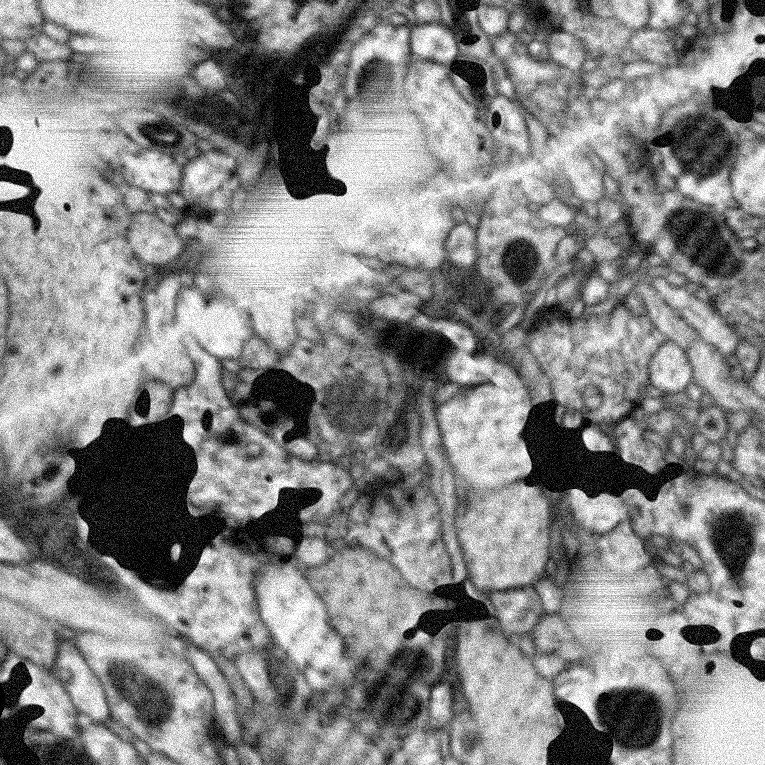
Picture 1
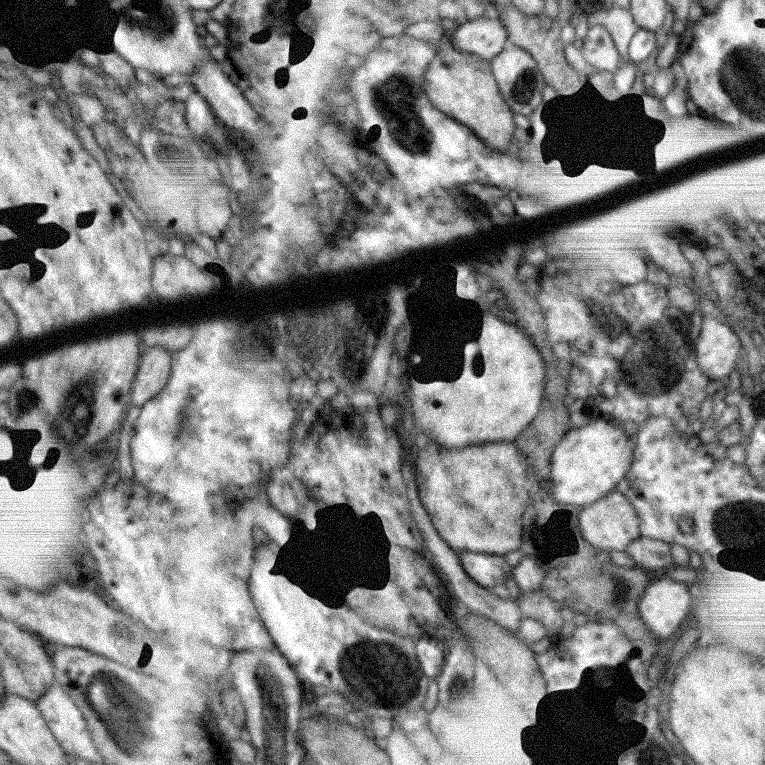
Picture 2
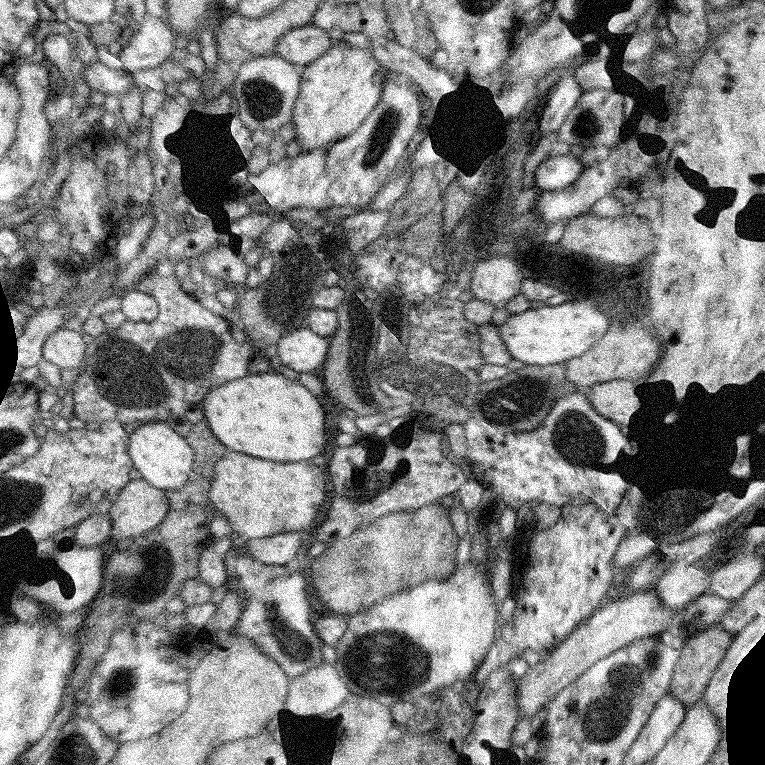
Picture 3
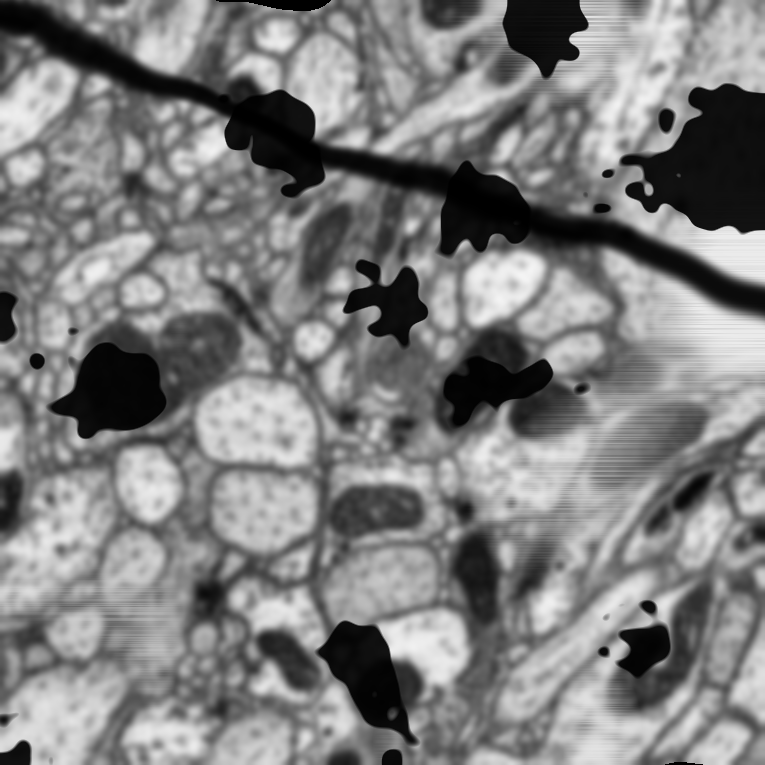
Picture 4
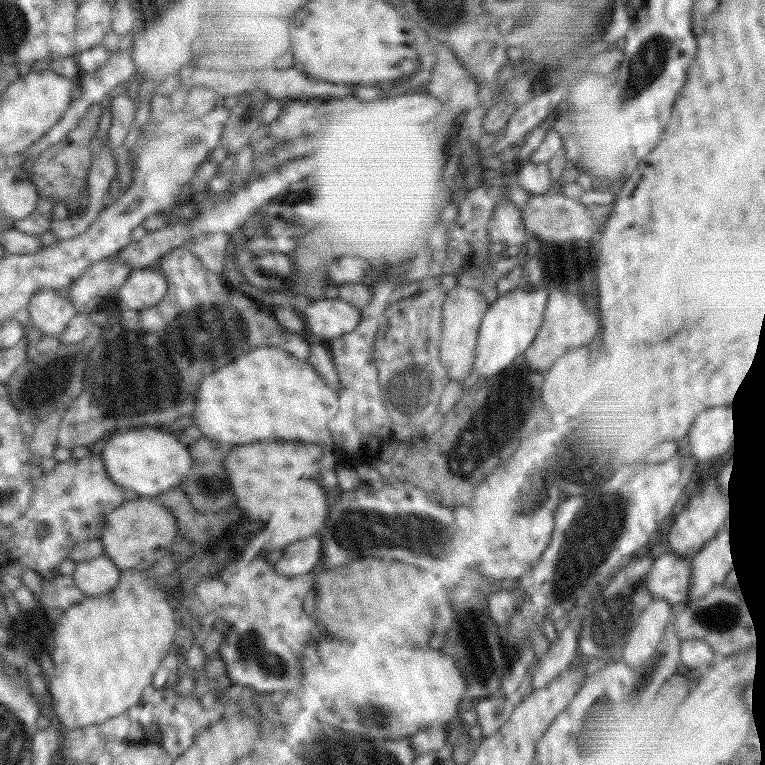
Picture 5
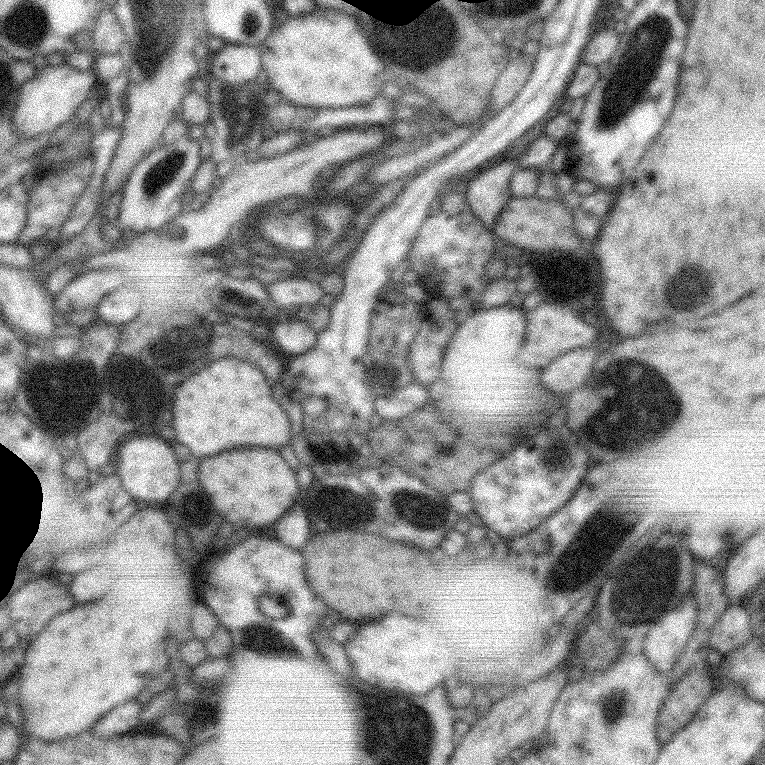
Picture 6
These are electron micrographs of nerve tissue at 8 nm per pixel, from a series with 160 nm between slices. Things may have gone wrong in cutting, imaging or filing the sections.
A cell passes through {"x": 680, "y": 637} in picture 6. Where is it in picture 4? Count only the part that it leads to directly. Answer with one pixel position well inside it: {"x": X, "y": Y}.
{"x": 700, "y": 536}

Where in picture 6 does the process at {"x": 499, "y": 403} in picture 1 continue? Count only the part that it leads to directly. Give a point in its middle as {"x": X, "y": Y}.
{"x": 228, "y": 405}

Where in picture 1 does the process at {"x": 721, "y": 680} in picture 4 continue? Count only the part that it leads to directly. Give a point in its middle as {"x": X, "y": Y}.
{"x": 25, "y": 634}

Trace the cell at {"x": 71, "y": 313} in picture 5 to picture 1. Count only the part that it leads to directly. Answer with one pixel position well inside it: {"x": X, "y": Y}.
{"x": 670, "y": 369}

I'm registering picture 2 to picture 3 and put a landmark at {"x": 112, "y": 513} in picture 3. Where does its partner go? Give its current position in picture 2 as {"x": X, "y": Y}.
{"x": 642, "y": 534}

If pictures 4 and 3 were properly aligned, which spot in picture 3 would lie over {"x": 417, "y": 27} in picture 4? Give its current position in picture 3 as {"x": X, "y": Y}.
{"x": 453, "y": 14}

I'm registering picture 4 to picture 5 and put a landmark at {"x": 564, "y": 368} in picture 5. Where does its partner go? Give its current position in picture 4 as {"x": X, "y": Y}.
{"x": 563, "y": 336}

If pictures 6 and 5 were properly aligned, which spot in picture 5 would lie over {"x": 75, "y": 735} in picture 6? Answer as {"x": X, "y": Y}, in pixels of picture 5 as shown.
{"x": 118, "y": 712}

